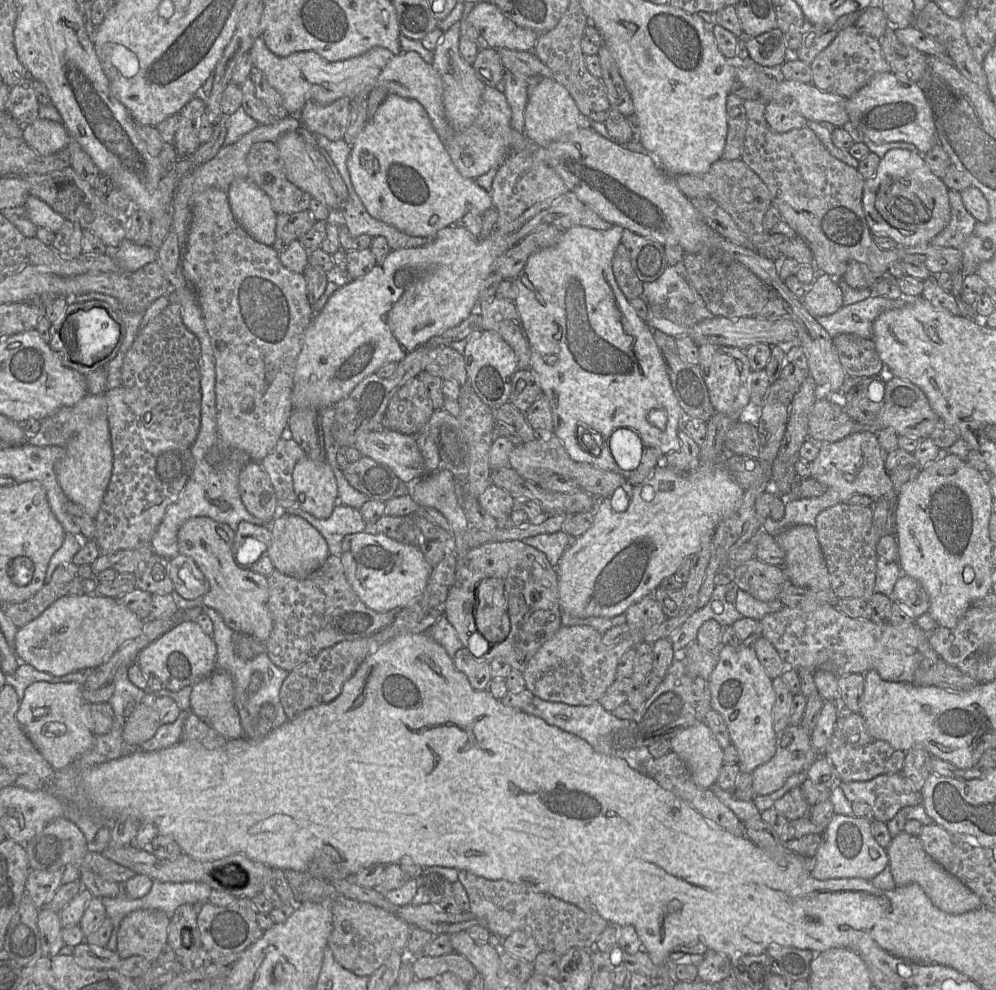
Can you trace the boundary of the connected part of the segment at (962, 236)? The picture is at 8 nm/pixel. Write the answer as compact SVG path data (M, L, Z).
M949 189L951 218L948 225L930 243L938 247L960 247L972 233L977 220L966 210L959 191Z

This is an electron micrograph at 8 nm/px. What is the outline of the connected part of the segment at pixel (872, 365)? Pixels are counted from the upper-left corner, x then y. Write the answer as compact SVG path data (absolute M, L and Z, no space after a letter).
M839 334L833 338L833 344L848 376L868 377L884 372L884 363L872 339L854 334Z

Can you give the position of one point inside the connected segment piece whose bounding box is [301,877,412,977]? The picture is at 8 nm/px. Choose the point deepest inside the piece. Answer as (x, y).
(363, 936)

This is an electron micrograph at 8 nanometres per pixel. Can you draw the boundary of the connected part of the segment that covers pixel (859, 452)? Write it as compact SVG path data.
M861 431L848 435L836 442L818 443L820 452L810 463L811 478L826 486L826 492L819 497L787 499L785 514L780 521L767 517L761 529L776 538L780 533L795 525L810 525L815 527L817 515L834 505L846 503L853 495L865 495L874 502L885 498L891 505L894 486L886 472L885 461L887 454L881 447L876 433Z

